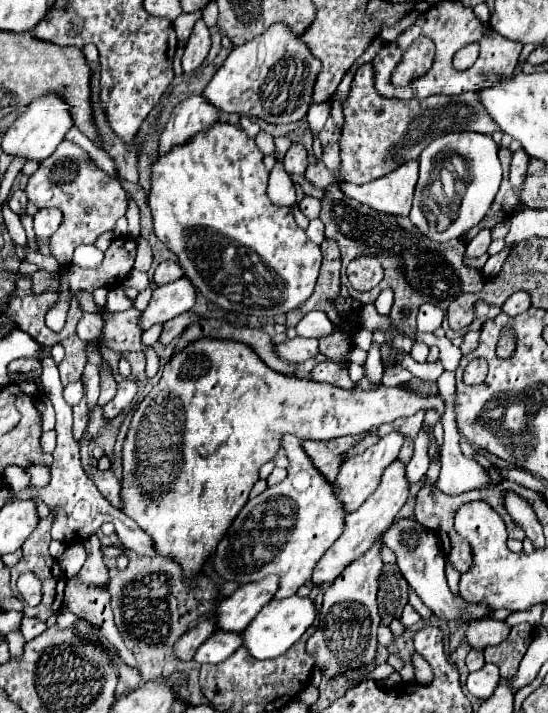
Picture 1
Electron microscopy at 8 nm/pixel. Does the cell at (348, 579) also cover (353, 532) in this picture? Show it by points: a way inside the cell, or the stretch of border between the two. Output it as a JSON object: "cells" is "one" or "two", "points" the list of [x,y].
{"cells":"two","points":[[331,584],[351,562],[354,562],[367,552],[368,547],[375,543],[380,533],[384,533]]}

